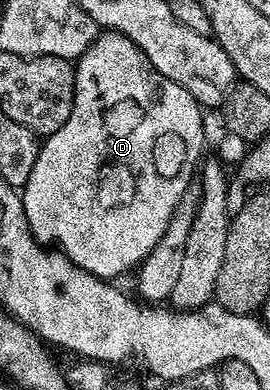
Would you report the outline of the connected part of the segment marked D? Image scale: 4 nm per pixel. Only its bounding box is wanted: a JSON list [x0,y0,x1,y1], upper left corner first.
[22,32,204,280]

